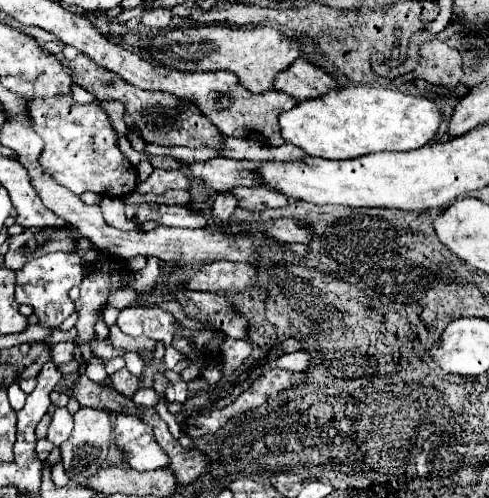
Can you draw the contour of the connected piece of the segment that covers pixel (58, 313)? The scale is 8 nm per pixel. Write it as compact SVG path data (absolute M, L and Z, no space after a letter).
M76 252L48 253L27 261L22 270L16 273L16 300L20 304L30 304L42 326L58 328L74 312L74 304L68 298L68 292L70 288L78 286L82 278L84 266Z

